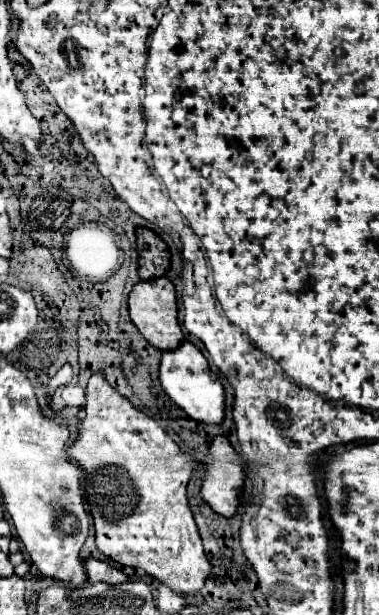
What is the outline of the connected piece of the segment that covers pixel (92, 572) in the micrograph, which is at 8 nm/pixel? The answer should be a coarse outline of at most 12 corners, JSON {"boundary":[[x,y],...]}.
{"boundary":[[87,559],[89,583],[119,585],[129,581],[121,569]]}

